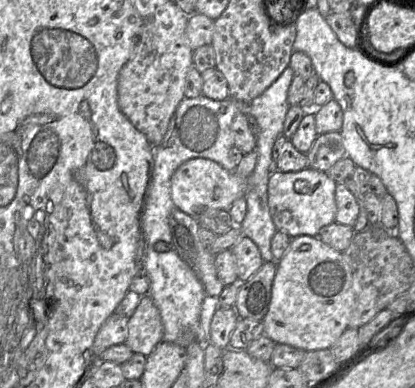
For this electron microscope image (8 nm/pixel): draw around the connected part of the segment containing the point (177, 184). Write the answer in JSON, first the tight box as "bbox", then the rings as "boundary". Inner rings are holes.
{"bbox":[171,158,247,219],"boundary":[[[192,158],[181,164],[171,177],[171,199],[175,208],[183,211],[194,219],[209,211],[228,210],[233,202],[244,197],[247,191],[247,178],[241,177],[235,171],[223,168],[217,162],[207,158]]]}

